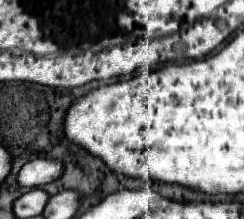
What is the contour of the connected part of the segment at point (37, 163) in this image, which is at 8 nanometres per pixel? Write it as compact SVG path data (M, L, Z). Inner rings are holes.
M39 158L39 160L31 160L27 162L21 172L19 172L19 184L25 188L35 188L35 186L43 186L49 182L55 182L57 178L61 178L65 166L61 166L61 162L53 160L53 158Z

